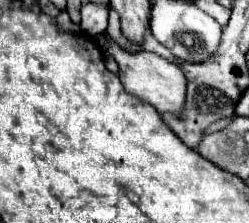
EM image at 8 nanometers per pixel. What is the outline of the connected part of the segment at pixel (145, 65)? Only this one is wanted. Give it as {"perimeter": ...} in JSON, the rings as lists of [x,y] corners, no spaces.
{"perimeter":[[[111,42],[107,46],[107,52],[117,60],[117,64],[119,64],[119,80],[121,80],[121,84],[125,86],[125,90],[129,94],[133,94],[135,98],[139,98],[145,104],[151,104],[159,114],[173,114],[173,116],[181,118],[181,114],[185,112],[187,82],[185,82],[185,74],[183,74],[183,70],[179,66],[167,62],[159,54],[145,52],[145,50],[129,54],[123,48],[119,48],[115,42]]]}

